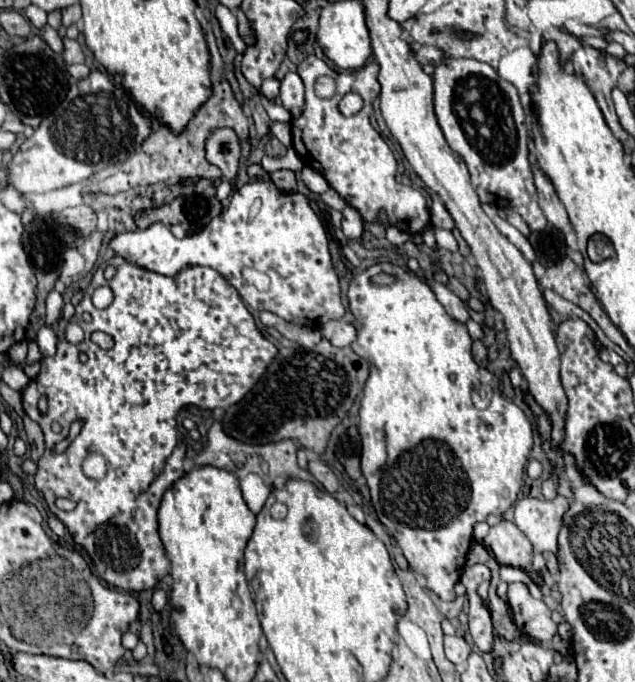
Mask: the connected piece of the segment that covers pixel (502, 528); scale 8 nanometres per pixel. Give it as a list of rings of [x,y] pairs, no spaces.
[[[500,521],[490,529],[484,543],[492,549],[500,565],[528,571],[532,567],[532,543],[510,521]]]

